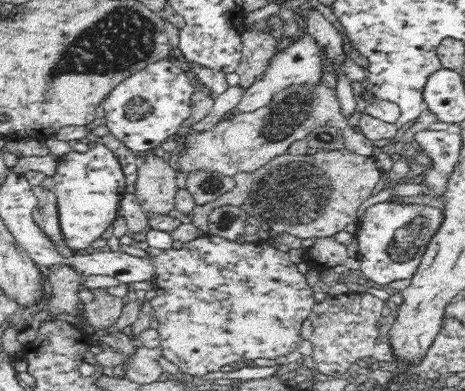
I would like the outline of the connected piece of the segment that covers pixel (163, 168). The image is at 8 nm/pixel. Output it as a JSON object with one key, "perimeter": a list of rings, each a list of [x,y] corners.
{"perimeter":[[[145,153],[133,194],[146,213],[175,214],[175,172],[164,157]]]}

